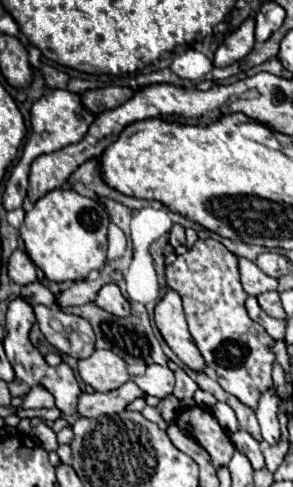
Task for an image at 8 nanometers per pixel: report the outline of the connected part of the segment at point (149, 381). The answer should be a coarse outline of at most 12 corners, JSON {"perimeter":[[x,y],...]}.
{"perimeter":[[152,364],[134,382],[144,394],[164,398],[174,390],[174,372]]}

